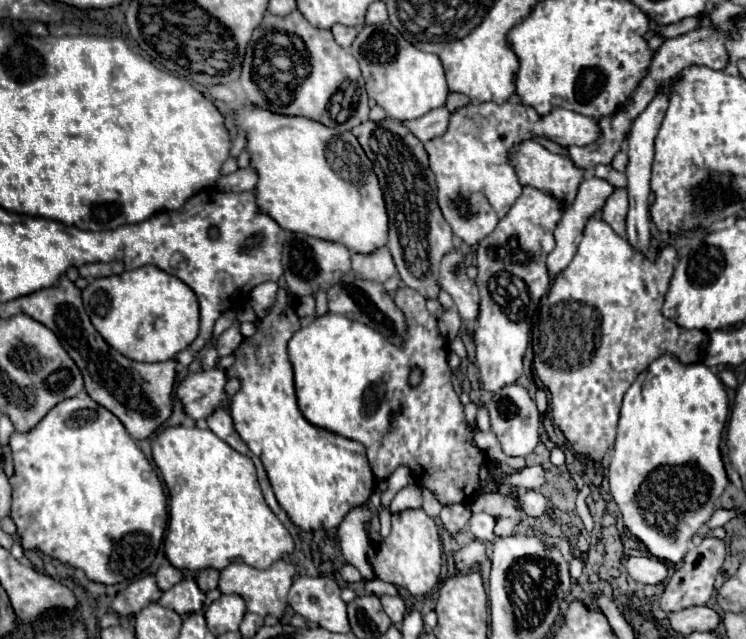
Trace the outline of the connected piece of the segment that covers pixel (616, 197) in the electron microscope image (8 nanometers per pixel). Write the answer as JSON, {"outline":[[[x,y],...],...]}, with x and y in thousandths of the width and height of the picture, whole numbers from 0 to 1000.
{"outline":[[[826,294],[820,307],[812,313],[807,326],[807,344],[820,354],[820,360],[828,369],[836,369],[836,341],[842,329],[842,313],[839,313],[839,294]]]}

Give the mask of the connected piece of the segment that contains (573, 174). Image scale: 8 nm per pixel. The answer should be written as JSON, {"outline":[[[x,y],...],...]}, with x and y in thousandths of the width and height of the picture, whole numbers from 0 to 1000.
{"outline":[[[716,219],[692,225],[689,235],[686,235],[686,241],[684,241],[684,254],[692,263],[692,272],[694,272],[694,282],[697,282],[700,291],[721,294],[724,300],[745,310],[751,319],[759,319],[759,322],[764,322],[769,316],[775,291],[777,291],[777,285],[786,275],[786,266],[775,263],[764,247],[740,241],[727,225],[716,222]]]}

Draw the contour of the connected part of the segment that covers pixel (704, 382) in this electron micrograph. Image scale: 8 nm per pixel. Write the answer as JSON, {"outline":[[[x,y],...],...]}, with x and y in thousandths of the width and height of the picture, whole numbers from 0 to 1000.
{"outline":[[[903,554],[879,560],[866,588],[861,582],[836,617],[823,714],[815,729],[818,773],[834,801],[839,826],[869,854],[874,870],[909,883],[925,842],[957,804],[960,782],[976,757],[962,701],[977,646],[977,624],[965,592],[941,567],[917,570]]]}

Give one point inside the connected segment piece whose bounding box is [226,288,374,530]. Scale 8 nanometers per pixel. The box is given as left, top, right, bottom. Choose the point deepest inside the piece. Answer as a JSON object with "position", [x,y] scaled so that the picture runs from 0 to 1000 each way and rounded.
{"position":[426,746]}

